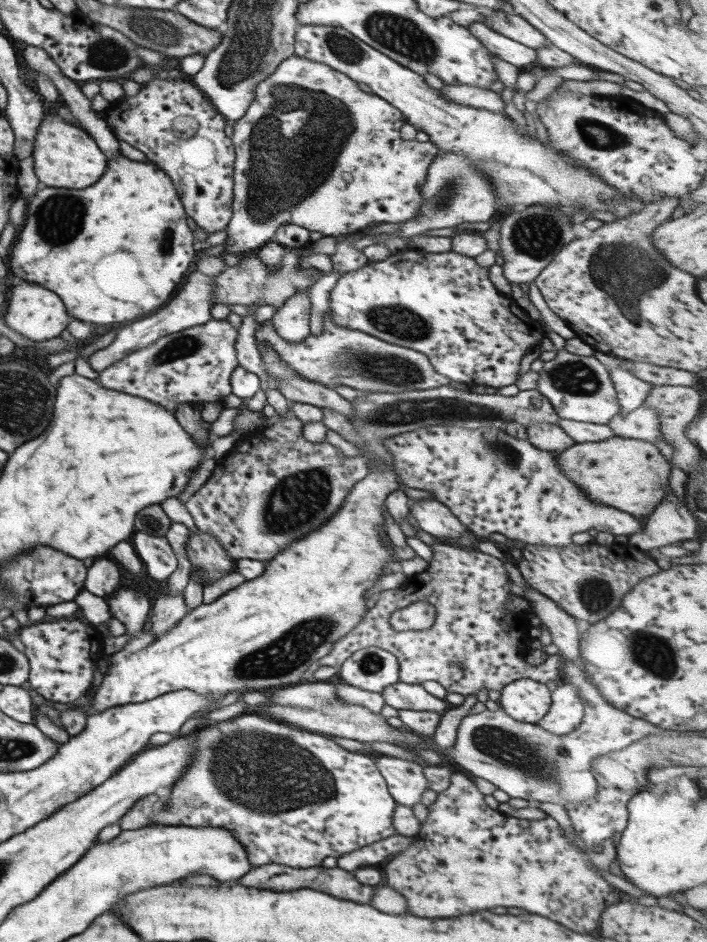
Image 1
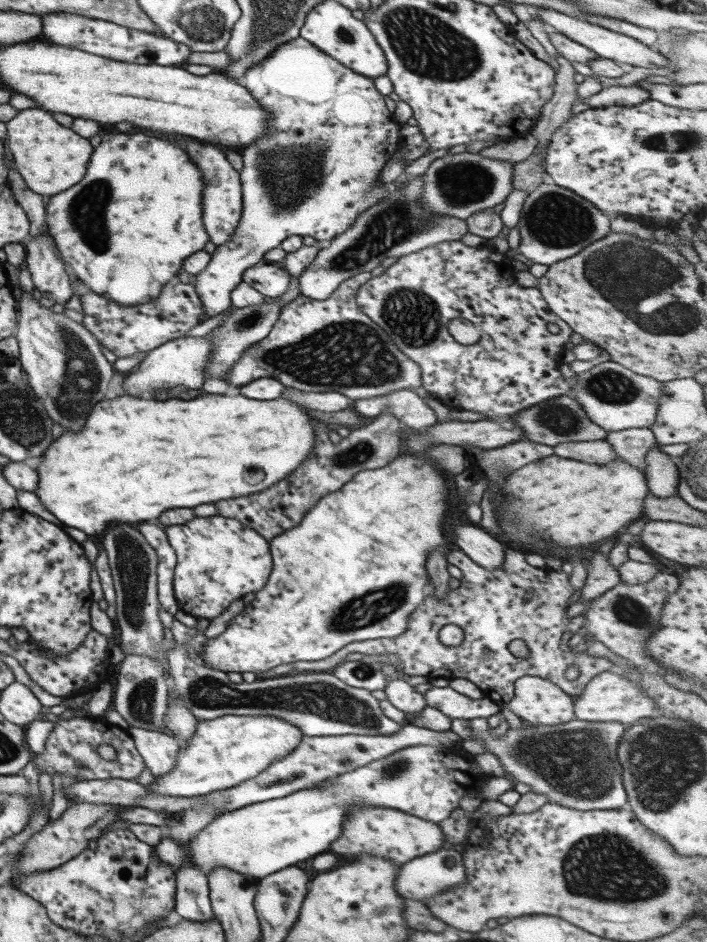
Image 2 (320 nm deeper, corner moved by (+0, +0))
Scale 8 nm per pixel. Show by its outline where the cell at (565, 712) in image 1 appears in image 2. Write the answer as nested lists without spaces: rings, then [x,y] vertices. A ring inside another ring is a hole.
[[[608,670],[591,678],[579,696],[573,701],[574,718],[587,722],[620,722],[630,725],[639,718],[651,718],[657,715],[658,706],[651,697],[642,693],[637,681],[630,681],[623,675]]]

